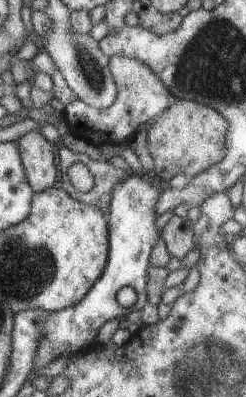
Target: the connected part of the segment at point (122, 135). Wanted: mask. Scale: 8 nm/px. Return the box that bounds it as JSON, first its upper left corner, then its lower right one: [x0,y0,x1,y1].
[26,37,172,146]

